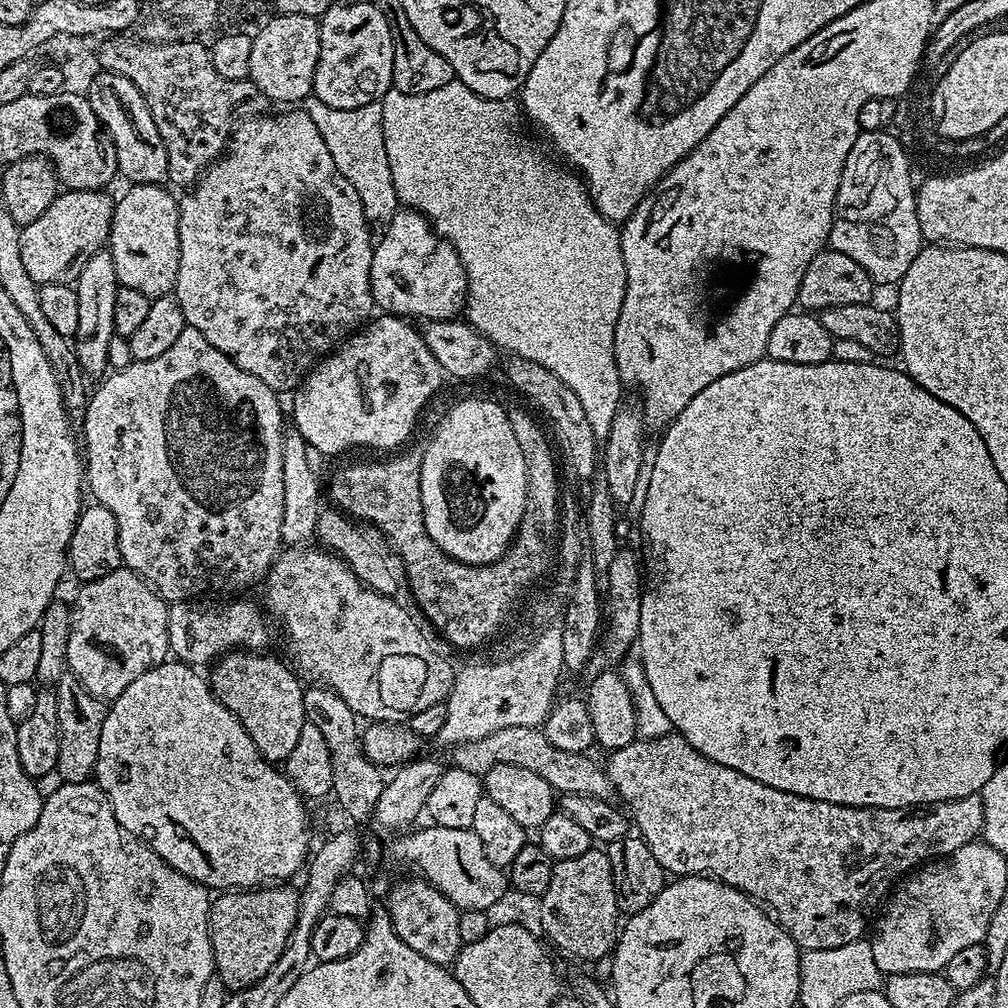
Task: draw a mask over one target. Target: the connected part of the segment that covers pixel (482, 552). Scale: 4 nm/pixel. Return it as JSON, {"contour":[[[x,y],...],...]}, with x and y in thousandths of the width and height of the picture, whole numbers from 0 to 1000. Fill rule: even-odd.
{"contour":[[[456,397],[441,411],[429,438],[421,444],[417,485],[423,530],[439,548],[459,560],[488,560],[500,553],[522,506],[522,463],[504,408],[492,397]]]}

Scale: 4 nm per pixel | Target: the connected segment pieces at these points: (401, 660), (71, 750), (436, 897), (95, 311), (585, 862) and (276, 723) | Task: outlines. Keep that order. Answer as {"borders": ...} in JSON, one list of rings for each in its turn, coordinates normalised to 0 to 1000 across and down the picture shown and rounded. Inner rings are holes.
{"borders":[[[[290,542],[285,546],[279,547],[278,551],[274,553],[274,557],[271,558],[270,564],[265,569],[264,578],[261,580],[261,582],[263,581],[262,597],[260,596],[261,602],[270,615],[272,613],[278,618],[278,623],[282,626],[283,633],[286,634],[286,647],[290,650],[291,656],[289,655],[289,658],[292,660],[293,666],[303,672],[306,670],[310,677],[316,677],[318,680],[328,683],[339,692],[340,696],[347,700],[347,704],[352,706],[354,711],[360,712],[365,716],[404,716],[411,708],[415,708],[415,704],[424,704],[425,701],[432,698],[441,697],[445,688],[448,688],[450,663],[447,663],[429,644],[428,637],[421,632],[421,627],[413,620],[412,613],[396,599],[396,594],[365,583],[352,571],[337,552],[325,546],[318,546],[316,543],[313,543],[314,545],[310,543]]],[[[65,669],[54,680],[56,695],[58,696],[58,720],[60,721],[60,743],[58,744],[58,760],[56,765],[62,768],[62,772],[68,778],[84,777],[94,767],[97,756],[97,732],[101,732],[101,716],[105,712],[107,702],[104,695],[98,694],[77,673]]],[[[412,871],[413,873],[397,873],[389,881],[389,886],[385,889],[383,900],[385,909],[389,912],[388,924],[395,927],[395,931],[399,931],[399,935],[403,935],[403,938],[407,938],[407,942],[415,942],[415,946],[419,946],[419,950],[427,950],[427,954],[447,957],[452,947],[456,945],[458,939],[456,928],[454,927],[454,911],[457,902],[451,897],[447,897],[438,885],[424,873],[420,871]]],[[[110,249],[94,250],[85,260],[85,264],[81,264],[81,272],[77,272],[73,285],[77,296],[77,325],[73,334],[75,358],[88,374],[99,375],[108,368],[107,344],[112,333],[115,332],[113,299],[120,286],[117,272],[113,268],[113,256]]],[[[588,843],[549,856],[546,879],[535,890],[539,928],[571,952],[598,952],[610,941],[613,932],[613,902],[609,871],[602,844]]],[[[225,646],[209,660],[210,668],[205,668],[204,674],[216,696],[220,696],[220,700],[240,716],[244,728],[252,732],[252,740],[256,740],[260,752],[281,756],[288,752],[304,717],[304,683],[298,680],[299,672],[285,658],[282,660],[280,656],[262,650],[261,646]]]]}

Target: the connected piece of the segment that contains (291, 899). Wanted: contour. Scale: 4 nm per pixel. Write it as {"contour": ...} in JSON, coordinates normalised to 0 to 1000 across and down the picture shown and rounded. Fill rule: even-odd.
{"contour":[[[290,879],[226,883],[211,892],[208,931],[214,955],[213,967],[226,982],[243,980],[256,974],[256,970],[260,970],[260,966],[276,954],[294,918],[298,898],[297,884],[286,880]]]}

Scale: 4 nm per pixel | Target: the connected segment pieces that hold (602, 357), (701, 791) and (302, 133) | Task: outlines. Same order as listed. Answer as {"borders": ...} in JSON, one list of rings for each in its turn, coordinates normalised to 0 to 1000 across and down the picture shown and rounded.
{"borders":[[[[451,78],[423,93],[403,93],[388,86],[376,102],[379,105],[379,133],[383,137],[383,157],[387,157],[387,173],[391,173],[394,199],[402,207],[421,213],[433,233],[454,252],[464,277],[463,320],[468,322],[471,329],[478,330],[487,341],[492,342],[493,346],[500,348],[501,345],[508,353],[534,359],[534,363],[542,363],[546,371],[558,375],[558,379],[562,379],[562,383],[569,387],[573,399],[577,399],[581,416],[584,417],[592,438],[597,438],[605,431],[605,423],[617,404],[617,382],[610,355],[609,333],[613,323],[613,312],[617,312],[617,298],[621,296],[621,260],[617,256],[612,223],[591,207],[591,201],[583,191],[583,184],[570,170],[559,171],[558,168],[552,167],[553,160],[547,154],[539,155],[534,148],[528,147],[526,140],[520,139],[519,133],[516,132],[518,107],[511,98],[483,99],[470,93],[470,89],[466,89],[457,79]]],[[[664,728],[650,732],[632,732],[625,736],[625,740],[612,742],[604,750],[607,751],[604,752],[603,758],[601,757],[603,775],[607,778],[610,789],[612,791],[616,790],[620,794],[618,797],[624,803],[627,801],[631,805],[631,813],[629,810],[630,820],[631,817],[635,820],[632,821],[634,828],[638,829],[640,835],[643,836],[649,851],[653,851],[653,855],[659,861],[660,866],[671,871],[677,869],[704,869],[707,873],[714,873],[717,877],[728,879],[732,884],[740,886],[747,893],[765,902],[770,916],[782,924],[784,931],[788,931],[788,935],[796,942],[822,942],[823,939],[839,938],[840,936],[854,932],[863,921],[861,908],[865,904],[867,904],[866,906],[870,904],[869,896],[873,892],[876,894],[882,888],[883,882],[894,870],[904,866],[906,862],[918,855],[938,850],[946,843],[965,836],[976,824],[976,796],[971,789],[922,798],[912,804],[899,802],[844,802],[838,798],[824,798],[823,796],[784,788],[776,784],[768,784],[768,780],[748,776],[748,772],[740,772],[740,768],[732,768],[732,764],[724,764],[724,760],[716,760],[712,756],[700,752],[692,744],[688,744],[688,740],[685,740],[685,736],[678,734],[674,728]]],[[[295,109],[295,111],[278,111],[275,115],[270,114],[271,113],[259,113],[239,118],[237,122],[233,124],[232,130],[226,141],[224,153],[219,155],[214,162],[208,164],[201,175],[194,180],[192,186],[189,188],[189,190],[191,189],[190,194],[182,195],[180,193],[178,195],[179,215],[177,216],[177,240],[179,241],[179,259],[177,260],[177,276],[175,277],[173,293],[177,300],[177,304],[181,304],[183,320],[186,324],[196,327],[196,331],[200,331],[200,335],[204,335],[204,339],[208,339],[208,343],[220,347],[220,351],[224,351],[240,367],[252,371],[252,375],[260,375],[260,379],[264,379],[264,383],[271,385],[275,391],[283,391],[282,389],[287,388],[286,390],[289,390],[291,387],[297,385],[299,377],[301,377],[322,353],[336,345],[346,333],[350,332],[350,330],[370,313],[369,248],[371,245],[371,234],[365,231],[367,219],[361,215],[359,200],[355,196],[355,188],[351,188],[351,185],[347,185],[347,181],[343,181],[343,177],[339,177],[339,169],[335,169],[335,165],[331,165],[331,157],[327,157],[327,149],[323,149],[323,141],[319,141],[319,133],[315,133],[315,125],[312,125],[312,117],[308,117],[308,113],[301,109]]]]}

